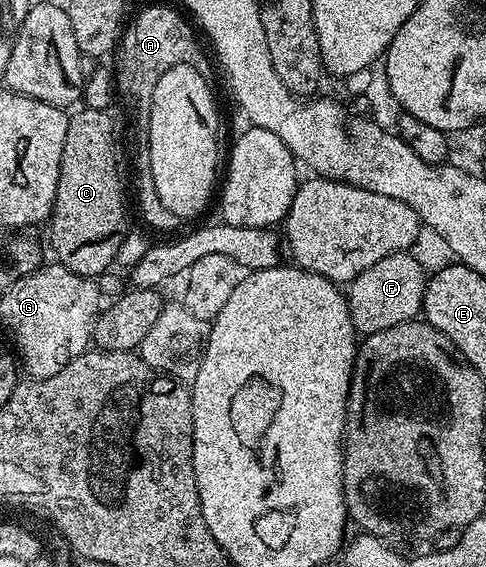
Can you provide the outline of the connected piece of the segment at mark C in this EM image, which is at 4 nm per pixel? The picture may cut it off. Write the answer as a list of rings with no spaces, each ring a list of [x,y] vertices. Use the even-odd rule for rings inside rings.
[[[83,106],[82,111],[73,112],[68,121],[68,133],[64,136],[64,153],[60,153],[60,181],[56,185],[56,201],[54,202],[53,212],[48,220],[48,228],[50,227],[50,247],[54,250],[53,257],[59,264],[67,267],[72,273],[98,277],[101,271],[106,271],[110,266],[114,267],[118,252],[122,249],[122,243],[125,241],[126,230],[126,187],[128,191],[128,183],[122,180],[122,143],[118,140],[118,127],[114,124],[114,119],[110,116],[109,110],[101,111],[100,109],[92,109]]]

